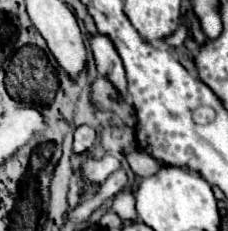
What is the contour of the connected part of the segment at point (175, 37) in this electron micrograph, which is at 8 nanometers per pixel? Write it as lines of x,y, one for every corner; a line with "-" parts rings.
181,25
170,37
167,38
167,44
170,48
176,48
184,44
188,37
187,28

